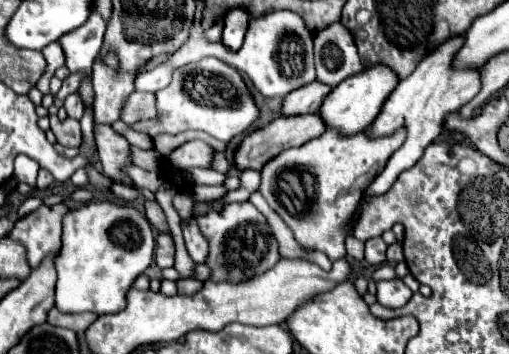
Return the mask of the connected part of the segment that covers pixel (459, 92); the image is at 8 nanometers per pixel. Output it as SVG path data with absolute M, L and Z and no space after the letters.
M458 35L458 37L450 37L448 41L432 49L422 59L422 63L406 79L400 81L400 85L394 89L394 93L388 97L386 105L382 107L378 119L370 125L368 131L372 137L390 135L404 125L408 127L408 137L406 137L406 143L390 157L390 161L386 163L384 171L376 177L376 181L366 189L364 197L388 191L392 183L396 181L396 177L402 171L410 169L424 155L424 149L442 133L446 117L458 111L460 107L464 107L468 101L472 101L480 93L482 89L480 69L472 69L472 67L454 69L454 55L462 47L462 43L464 43L464 37Z

